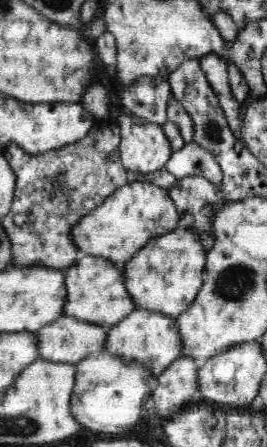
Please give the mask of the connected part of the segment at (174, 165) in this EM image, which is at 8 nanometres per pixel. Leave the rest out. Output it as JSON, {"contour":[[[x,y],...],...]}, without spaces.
{"contour":[[[193,141],[186,143],[181,150],[173,152],[166,163],[166,168],[177,180],[189,175],[201,175],[211,183],[219,185],[223,177],[221,166],[211,151]]]}

